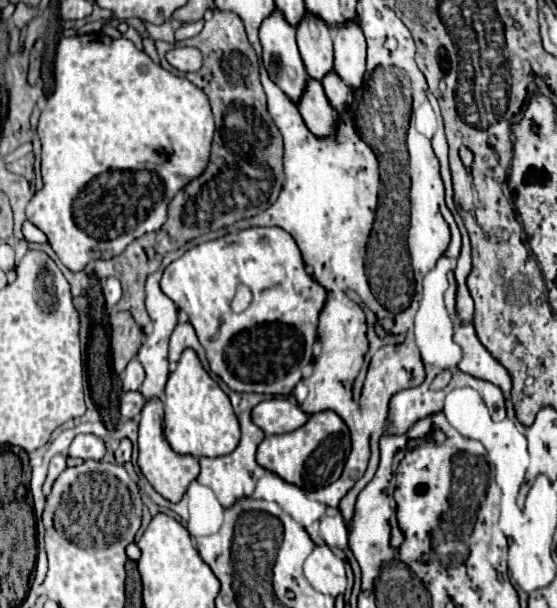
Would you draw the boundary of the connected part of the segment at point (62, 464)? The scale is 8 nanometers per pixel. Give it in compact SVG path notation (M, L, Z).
M58 454L52 458L50 462L50 470L48 470L48 478L46 478L46 484L44 484L44 494L48 496L50 490L52 490L52 484L56 482L56 478L66 470L66 456Z

